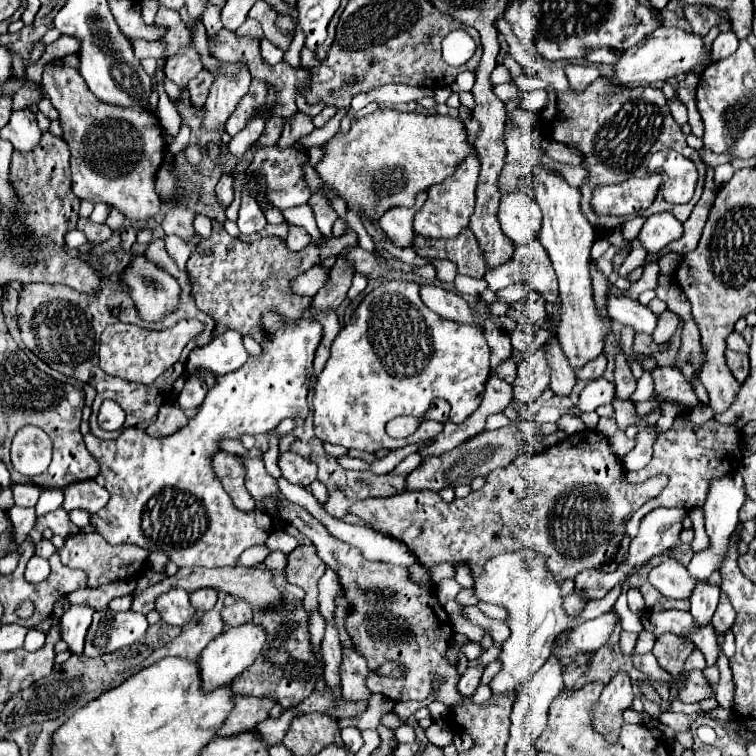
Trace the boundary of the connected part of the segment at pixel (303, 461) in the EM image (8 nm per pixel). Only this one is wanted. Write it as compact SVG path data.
M284 453L278 461L278 467L282 469L282 477L288 483L300 485L300 487L308 487L316 479L316 473L318 473L316 463L296 453Z

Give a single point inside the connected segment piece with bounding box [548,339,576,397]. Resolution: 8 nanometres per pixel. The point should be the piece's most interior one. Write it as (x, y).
(563, 379)

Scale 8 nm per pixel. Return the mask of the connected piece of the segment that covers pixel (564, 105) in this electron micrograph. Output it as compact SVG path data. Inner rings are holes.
M536 61L528 67L522 67L522 71L530 77L548 81L548 89L546 89L548 107L546 107L546 113L544 113L544 107L540 111L540 127L546 133L546 139L580 151L582 167L588 173L588 177L586 177L588 187L622 183L630 177L644 177L646 161L650 159L652 153L656 153L660 149L674 149L674 151L682 153L684 157L694 159L694 165L698 169L698 185L696 185L696 193L694 193L692 201L686 205L673 205L673 209L668 209L670 203L666 203L658 195L654 205L644 211L644 217L668 211L668 213L674 213L680 219L680 223L684 223L690 217L692 207L696 205L696 201L700 199L702 189L704 189L706 167L700 161L698 151L688 147L686 135L682 133L680 125L676 125L676 121L672 119L672 115L666 107L666 97L660 89L620 87L612 95L608 95L608 83L604 77L600 77L594 83L590 83L584 91L572 91L562 69L550 69ZM544 117L546 117L546 121L544 121Z

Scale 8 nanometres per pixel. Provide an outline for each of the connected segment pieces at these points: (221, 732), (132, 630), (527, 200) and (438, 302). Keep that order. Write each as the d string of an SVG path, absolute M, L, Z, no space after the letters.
M234 695L232 701L234 707L226 717L226 721L222 723L222 727L216 731L218 737L232 737L250 731L268 717L268 711L274 705L272 699L256 699L256 697L240 697L240 695Z
M110 609L94 611L94 621L86 635L84 655L98 657L114 653L126 645L136 643L148 629L148 621L140 613L116 613Z
M514 191L502 197L498 221L514 245L528 245L532 239L538 239L542 211L528 193Z
M422 285L420 287L420 297L424 301L424 305L438 313L440 317L444 319L450 319L454 323L468 323L468 325L476 325L482 329L480 321L476 319L476 313L468 307L468 303L452 293L452 291L446 291L442 287L430 287L430 285Z

